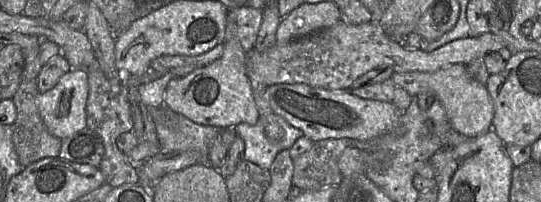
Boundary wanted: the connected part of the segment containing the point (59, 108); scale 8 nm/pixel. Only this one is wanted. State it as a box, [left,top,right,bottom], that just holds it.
[36,69,88,140]

